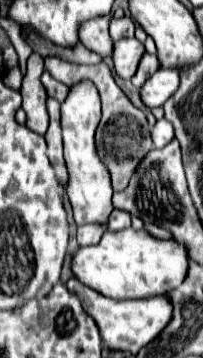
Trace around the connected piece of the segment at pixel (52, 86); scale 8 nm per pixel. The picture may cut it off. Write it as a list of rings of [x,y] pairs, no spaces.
[[[44,70],[42,72],[42,84],[44,84],[44,88],[46,88],[46,92],[50,94],[50,96],[54,96],[58,102],[62,102],[64,98],[66,98],[66,94],[68,94],[68,86],[66,84],[62,84],[62,82],[58,82],[58,80],[54,80],[50,74],[48,74],[48,70]]]

